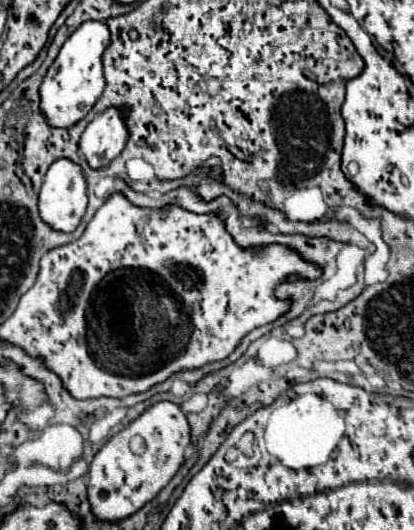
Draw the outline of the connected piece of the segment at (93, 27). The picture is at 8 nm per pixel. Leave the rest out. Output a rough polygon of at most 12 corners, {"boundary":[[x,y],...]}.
{"boundary":[[84,22],[40,86],[50,126],[82,120],[104,90],[106,22]]}

